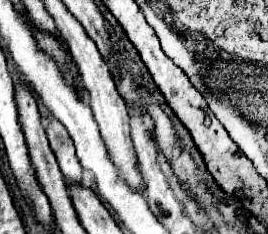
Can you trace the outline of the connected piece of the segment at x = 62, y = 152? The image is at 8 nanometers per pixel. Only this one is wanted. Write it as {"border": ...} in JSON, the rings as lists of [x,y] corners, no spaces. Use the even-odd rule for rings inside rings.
{"border":[[[46,119],[44,127],[46,127],[50,147],[56,155],[56,159],[58,159],[58,165],[60,165],[60,171],[62,171],[66,183],[68,185],[78,185],[82,181],[82,167],[76,159],[74,143],[72,143],[68,131],[56,119]]]}

